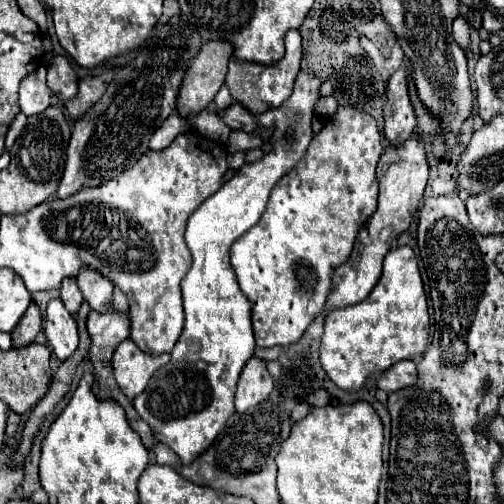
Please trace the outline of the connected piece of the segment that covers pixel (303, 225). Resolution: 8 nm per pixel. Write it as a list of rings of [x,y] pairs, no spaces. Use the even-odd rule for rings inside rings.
[[[338,106],[338,112],[332,118],[326,118],[322,132],[312,138],[308,152],[298,166],[272,188],[268,208],[260,222],[234,242],[230,260],[238,276],[240,290],[252,304],[252,326],[260,348],[296,342],[308,324],[322,312],[330,294],[332,274],[340,266],[340,258],[344,260],[350,256],[360,224],[364,224],[370,212],[374,212],[378,198],[376,164],[382,150],[376,120],[362,110]]]

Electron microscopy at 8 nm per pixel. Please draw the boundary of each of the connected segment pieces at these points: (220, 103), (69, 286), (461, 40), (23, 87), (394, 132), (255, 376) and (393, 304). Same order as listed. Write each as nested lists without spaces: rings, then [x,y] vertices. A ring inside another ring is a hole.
[[[224,86],[220,88],[220,92],[218,92],[214,98],[214,103],[217,107],[218,112],[220,112],[220,110],[224,110],[224,108],[228,108],[228,106],[231,106],[234,104],[234,102],[236,102],[236,100],[232,98],[230,90],[228,90],[228,88],[224,88]]]
[[[64,278],[64,280],[62,280],[60,298],[62,298],[62,302],[66,304],[66,310],[68,310],[70,314],[76,314],[76,312],[78,312],[78,308],[80,308],[80,304],[82,304],[84,298],[82,298],[82,292],[80,292],[80,288],[78,288],[76,278]]]
[[[458,16],[454,20],[454,40],[458,42],[458,46],[464,52],[468,52],[468,48],[470,48],[470,26],[466,24],[466,20],[462,16]]]
[[[40,66],[20,84],[20,108],[26,116],[34,116],[50,106],[50,98],[52,92],[46,84],[46,66]]]
[[[402,64],[388,80],[388,100],[384,106],[384,134],[390,144],[400,144],[416,128],[416,114],[408,94],[406,66]]]
[[[250,358],[248,364],[244,366],[240,378],[238,378],[238,390],[236,390],[236,412],[242,414],[250,406],[256,406],[264,400],[274,390],[274,380],[266,370],[264,360],[260,358]]]
[[[400,246],[386,254],[384,272],[362,302],[326,314],[320,364],[338,388],[358,392],[370,374],[384,372],[400,360],[424,354],[428,338],[430,314],[418,260],[410,246]]]

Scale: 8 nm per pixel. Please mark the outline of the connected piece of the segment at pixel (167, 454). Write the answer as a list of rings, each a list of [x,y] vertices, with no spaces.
[[[158,444],[158,448],[154,448],[154,454],[156,454],[156,462],[158,462],[158,464],[168,464],[168,466],[172,466],[172,468],[182,466],[182,464],[180,464],[180,458],[178,458],[170,448],[166,448],[164,444]]]

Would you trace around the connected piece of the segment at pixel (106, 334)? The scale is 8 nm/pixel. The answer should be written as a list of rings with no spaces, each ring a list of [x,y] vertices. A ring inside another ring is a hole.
[[[92,310],[92,312],[88,314],[88,332],[90,332],[90,336],[92,336],[90,360],[94,362],[94,386],[92,386],[92,388],[94,388],[94,394],[96,394],[98,398],[112,398],[112,400],[116,400],[116,402],[122,404],[122,408],[126,410],[126,416],[128,416],[130,426],[140,434],[144,446],[146,446],[148,450],[152,450],[152,448],[158,444],[158,440],[156,440],[154,436],[150,436],[150,426],[148,426],[144,420],[138,418],[138,414],[134,412],[132,400],[122,394],[122,390],[118,388],[118,384],[116,384],[116,380],[114,380],[114,372],[112,372],[112,354],[116,352],[116,348],[118,348],[120,342],[124,342],[124,340],[130,338],[130,330],[132,330],[130,326],[132,326],[132,324],[130,324],[128,314],[118,312],[118,310],[114,310],[114,312],[94,312],[94,310]]]

